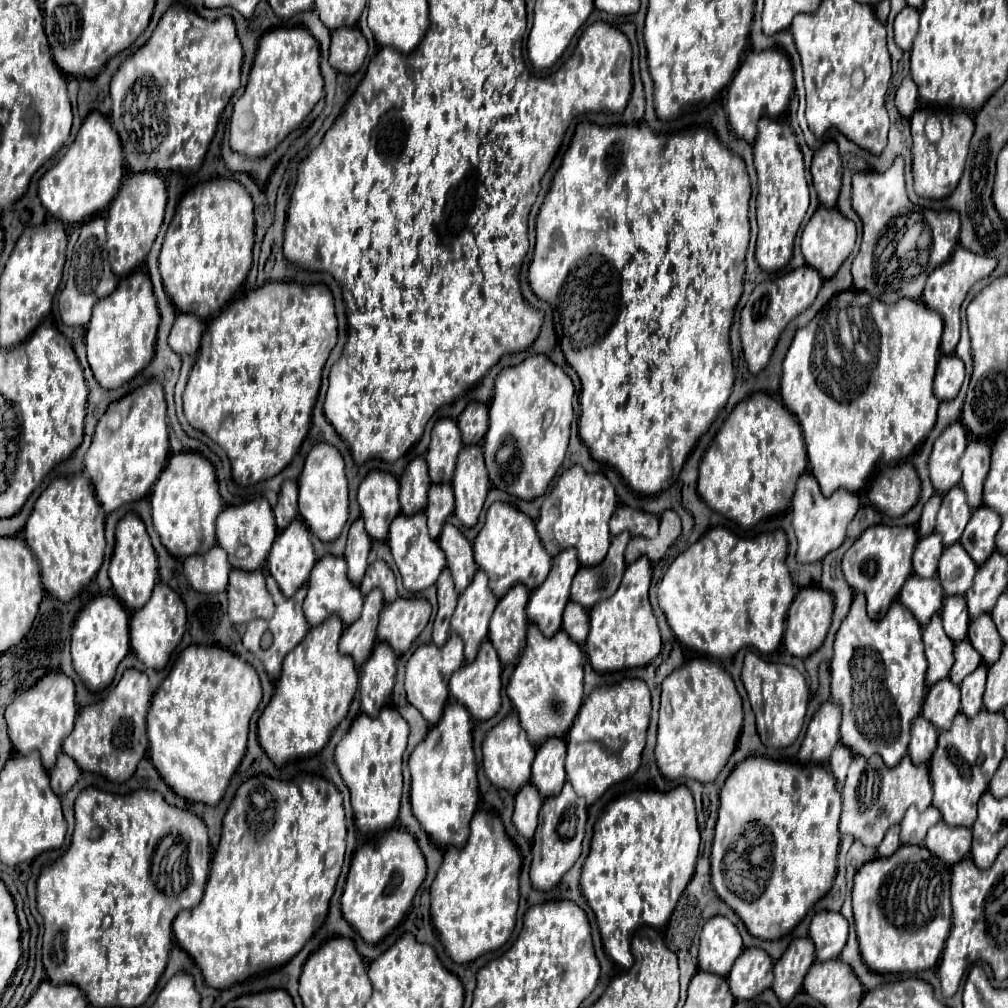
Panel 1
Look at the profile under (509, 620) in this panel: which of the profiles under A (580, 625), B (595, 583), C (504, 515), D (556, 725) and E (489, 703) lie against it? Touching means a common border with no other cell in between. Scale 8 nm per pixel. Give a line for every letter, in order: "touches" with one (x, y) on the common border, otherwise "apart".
A: apart
B: apart
C: touches (514, 585)
D: touches (524, 645)
E: touches (495, 651)

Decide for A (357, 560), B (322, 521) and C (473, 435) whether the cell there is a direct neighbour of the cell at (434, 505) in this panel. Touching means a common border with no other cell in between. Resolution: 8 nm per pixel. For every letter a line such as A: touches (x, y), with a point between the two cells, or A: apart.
A: apart
B: apart
C: apart

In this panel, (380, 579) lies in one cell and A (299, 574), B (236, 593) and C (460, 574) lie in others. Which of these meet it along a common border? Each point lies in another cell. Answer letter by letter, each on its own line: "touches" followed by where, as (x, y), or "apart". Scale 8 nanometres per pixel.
A: apart
B: apart
C: apart

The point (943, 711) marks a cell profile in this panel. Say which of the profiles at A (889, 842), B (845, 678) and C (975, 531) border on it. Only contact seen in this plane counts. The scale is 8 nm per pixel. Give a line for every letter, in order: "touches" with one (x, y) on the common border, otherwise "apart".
A: apart
B: touches (923, 699)
C: apart

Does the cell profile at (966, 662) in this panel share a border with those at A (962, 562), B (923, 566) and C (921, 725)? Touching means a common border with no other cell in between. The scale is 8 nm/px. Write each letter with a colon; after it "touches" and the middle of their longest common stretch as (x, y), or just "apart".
A: apart
B: apart
C: apart

